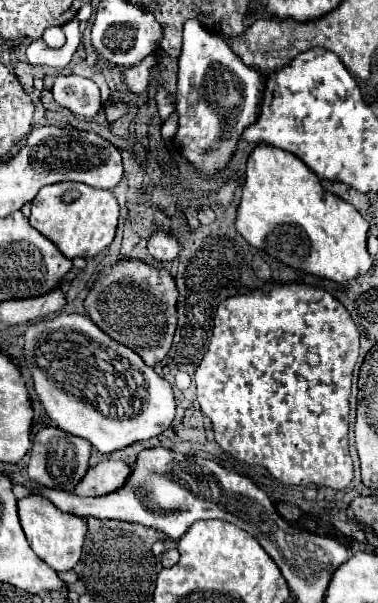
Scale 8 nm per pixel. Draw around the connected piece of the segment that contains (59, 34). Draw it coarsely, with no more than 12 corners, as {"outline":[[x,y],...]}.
{"outline":[[59,26],[47,28],[43,40],[51,48],[65,44],[65,34]]}

